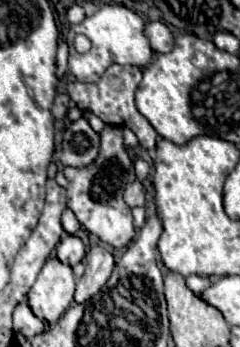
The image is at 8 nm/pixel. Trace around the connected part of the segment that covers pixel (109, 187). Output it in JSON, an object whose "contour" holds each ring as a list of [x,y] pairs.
{"contour":[[[106,125],[100,133],[102,145],[98,157],[82,169],[76,167],[64,167],[64,175],[68,179],[68,207],[74,211],[78,221],[94,235],[98,235],[102,241],[106,241],[112,247],[124,247],[134,237],[132,227],[132,213],[130,207],[124,203],[122,193],[128,185],[128,171],[132,167],[132,159],[124,147],[122,129],[114,125]]]}

